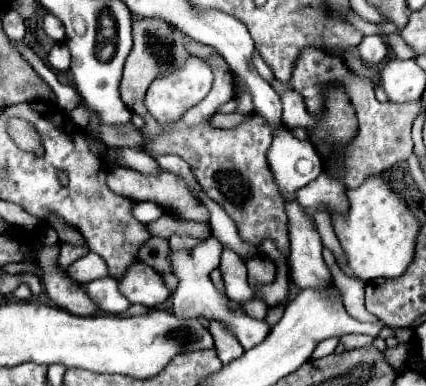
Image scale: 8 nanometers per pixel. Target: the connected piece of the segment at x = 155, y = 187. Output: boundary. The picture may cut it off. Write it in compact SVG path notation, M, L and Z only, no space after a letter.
M110 166L108 168L108 176L106 176L106 184L112 192L122 194L130 200L152 200L158 202L162 208L174 208L178 210L178 214L186 220L194 220L194 222L208 222L208 210L206 206L198 200L196 194L192 194L186 184L170 174L170 172L162 172L160 176L148 176L148 174L140 174L140 172L132 172L126 168L118 168L118 166Z

